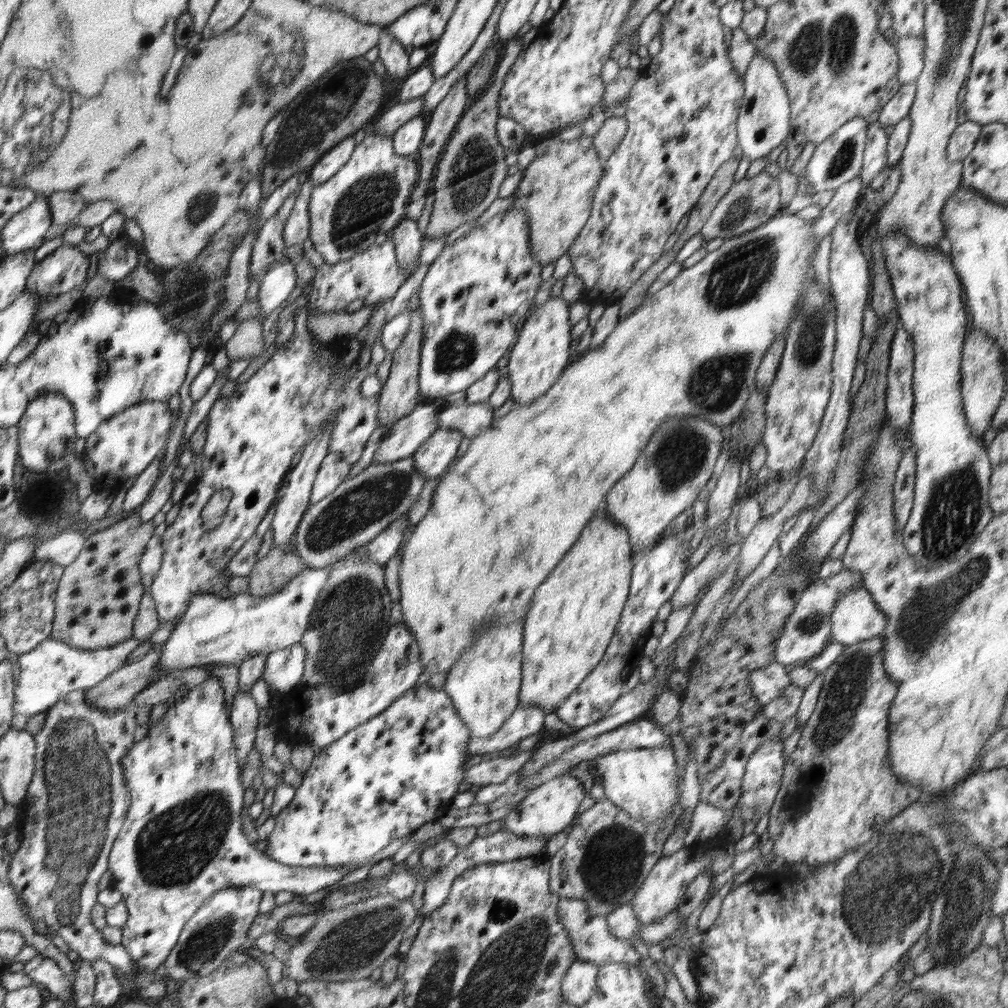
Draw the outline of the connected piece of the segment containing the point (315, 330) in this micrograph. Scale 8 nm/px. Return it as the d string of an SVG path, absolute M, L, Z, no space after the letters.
M376 303L364 305L352 314L344 311L309 312L307 327L322 343L331 342L332 339L356 335L367 326L370 317L375 312Z

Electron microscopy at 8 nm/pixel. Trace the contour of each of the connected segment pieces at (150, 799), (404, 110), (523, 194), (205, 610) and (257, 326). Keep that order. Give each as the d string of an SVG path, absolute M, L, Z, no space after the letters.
M210 678L202 684L198 684L189 689L187 696L182 700L176 701L175 706L168 708L164 716L157 720L156 724L149 726L148 733L144 739L136 742L135 747L127 752L123 759L123 772L126 788L129 790L130 806L123 825L121 826L118 838L114 842L109 854L107 869L113 874L116 881L115 887L121 892L121 901L126 904L129 914L128 920L121 929L121 944L130 954L133 960L133 972L130 977L122 979L126 992L134 989L136 986L136 978L142 976L142 973L154 974L156 968L167 960L167 956L171 954L172 949L179 940L183 928L191 920L191 916L211 898L216 892L220 892L226 887L256 887L260 890L269 891L271 893L280 892L280 890L289 890L296 894L308 895L312 892L325 889L326 887L337 887L337 884L349 870L344 867L293 867L272 860L267 853L258 852L256 848L252 848L242 832L242 822L240 822L240 812L244 808L244 790L238 784L238 766L240 766L241 757L238 755L238 749L235 745L235 730L232 730L230 722L228 722L228 714L224 710L224 690L222 690L220 679Z
M416 98L416 100L408 100L408 102L399 102L398 104L388 107L386 111L382 111L378 119L372 123L372 127L368 127L368 131L372 131L377 135L389 138L400 128L401 124L418 117L423 110L424 99Z
M583 134L579 139L571 141L560 141L558 137L548 140L546 153L538 155L525 169L521 184L513 192L515 200L512 208L523 208L528 215L530 224L530 249L538 268L543 268L550 263L555 263L561 256L566 255L586 221L590 217L593 205L593 196L597 189L599 180L602 178L604 161L596 152L593 139Z
M310 568L304 569L296 574L286 586L282 587L277 594L267 597L259 597L240 593L223 599L218 594L196 593L190 599L187 611L181 616L175 625L170 638L161 646L161 657L159 668L164 677L169 672L180 671L185 668L209 665L210 663L223 663L225 667L238 668L242 662L259 654L269 655L271 652L291 647L299 642L310 627L312 614L318 606L318 598L326 587L330 578L332 568Z
M258 317L241 321L234 335L225 344L228 359L231 362L239 359L254 359L264 352L264 338L261 333L261 322Z

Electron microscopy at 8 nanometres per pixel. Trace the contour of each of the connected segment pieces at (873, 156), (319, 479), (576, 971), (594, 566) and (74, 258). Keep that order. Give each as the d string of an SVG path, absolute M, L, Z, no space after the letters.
M878 121L869 123L866 135L866 144L863 154L863 165L859 177L863 187L862 192L874 180L875 176L887 166L887 142L889 136L878 124Z
M340 452L328 453L321 462L310 496L311 505L322 501L342 484L350 474L351 464L347 463Z
M575 958L562 980L564 1002L577 1007L586 1004L595 993L598 971L599 966L593 962Z
M600 513L592 522L586 523L580 538L568 549L562 562L556 565L544 584L536 588L530 610L525 616L523 632L519 704L524 708L540 708L544 716L556 712L600 662L616 632L629 595L632 556L628 531L615 523L608 513Z
M62 245L37 262L26 282L26 290L40 298L56 298L79 288L86 281L89 256L76 246Z

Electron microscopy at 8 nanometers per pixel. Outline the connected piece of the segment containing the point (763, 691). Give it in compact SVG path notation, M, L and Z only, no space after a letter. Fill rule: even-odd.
M772 662L766 668L754 669L751 672L749 685L752 696L762 708L774 698L782 696L784 690L791 685L788 669L783 664Z

